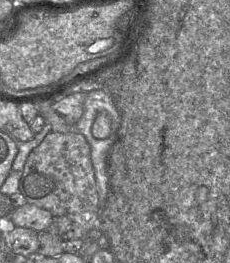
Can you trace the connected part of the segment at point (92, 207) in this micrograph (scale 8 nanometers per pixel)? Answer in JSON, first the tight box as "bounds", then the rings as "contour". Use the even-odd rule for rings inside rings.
{"bounds":[19,131,99,234],"contour":[[[75,131],[49,133],[28,156],[19,182],[23,200],[46,209],[56,216],[66,216],[79,224],[85,234],[98,228],[99,196],[90,146],[85,137]]]}

